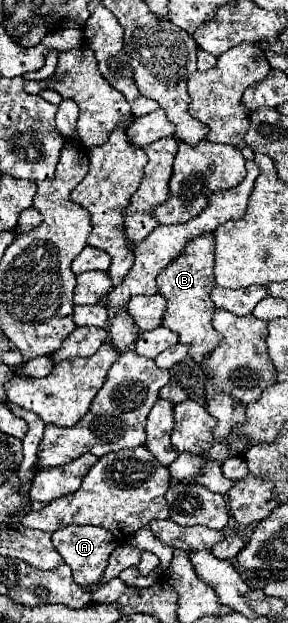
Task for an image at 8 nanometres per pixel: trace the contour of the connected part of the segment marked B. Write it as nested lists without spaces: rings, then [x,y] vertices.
[[[211,232],[201,234],[187,242],[183,254],[173,258],[165,270],[157,276],[159,294],[167,300],[167,310],[163,316],[163,328],[173,330],[179,334],[179,342],[189,346],[189,356],[195,362],[201,362],[221,340],[221,334],[213,328],[211,316],[215,312],[215,304],[211,302],[211,290],[215,288],[215,236]]]

